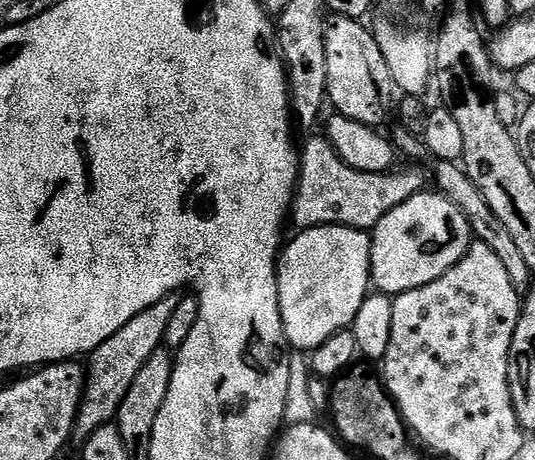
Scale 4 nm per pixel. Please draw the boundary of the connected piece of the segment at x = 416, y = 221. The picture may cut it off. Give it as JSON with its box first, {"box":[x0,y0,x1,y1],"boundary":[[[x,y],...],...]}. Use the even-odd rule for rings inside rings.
{"box":[369,191,470,295],"boundary":[[[436,191],[416,193],[407,199],[407,203],[399,203],[399,207],[383,215],[383,219],[371,230],[369,275],[372,284],[380,292],[396,295],[435,283],[439,275],[451,271],[451,267],[463,259],[470,244],[469,224],[455,203]]]}

